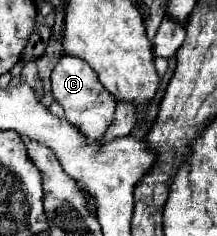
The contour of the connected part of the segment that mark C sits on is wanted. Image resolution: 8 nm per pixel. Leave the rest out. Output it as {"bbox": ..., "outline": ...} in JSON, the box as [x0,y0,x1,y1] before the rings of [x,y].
{"bbox":[51,55,117,141],"outline":[[[63,55],[51,73],[51,89],[55,101],[65,109],[67,121],[71,125],[77,125],[77,129],[81,129],[81,133],[85,133],[89,141],[101,141],[107,127],[113,121],[117,101],[109,91],[103,89],[103,85],[97,79],[97,73],[83,59]]]}

